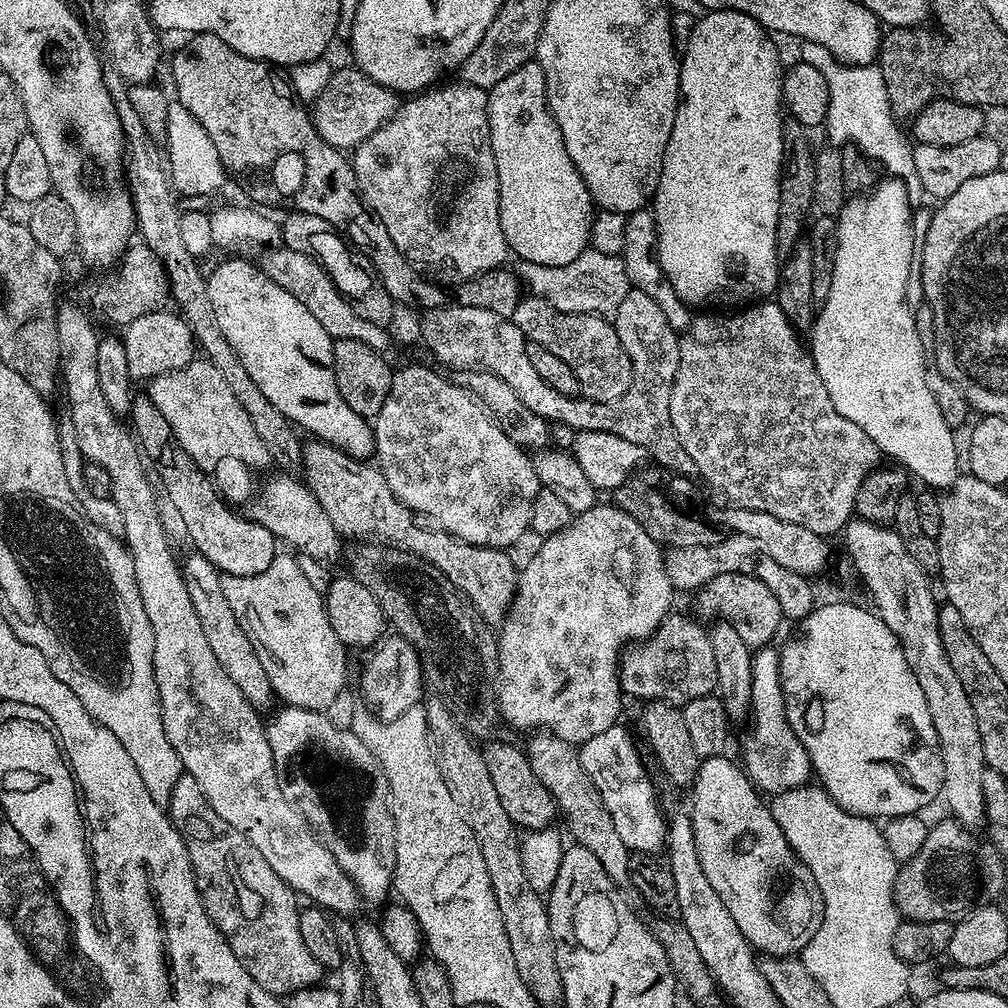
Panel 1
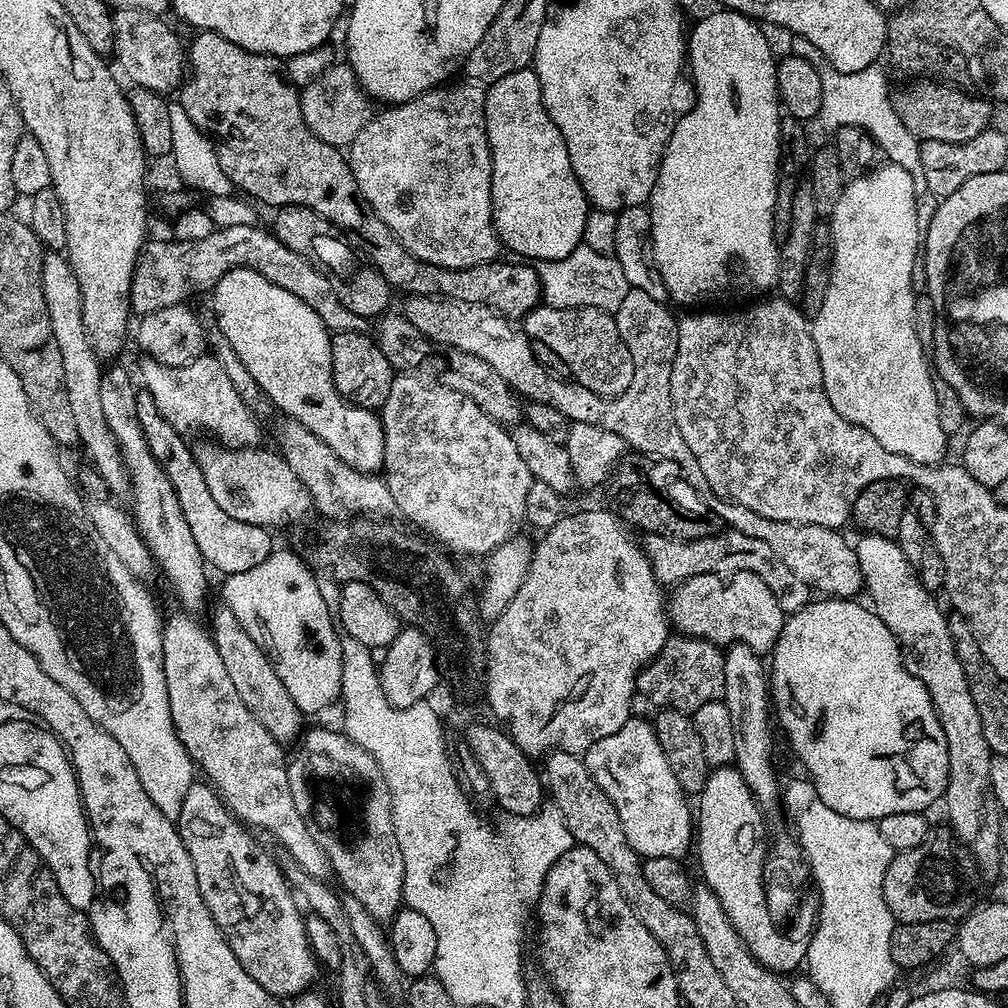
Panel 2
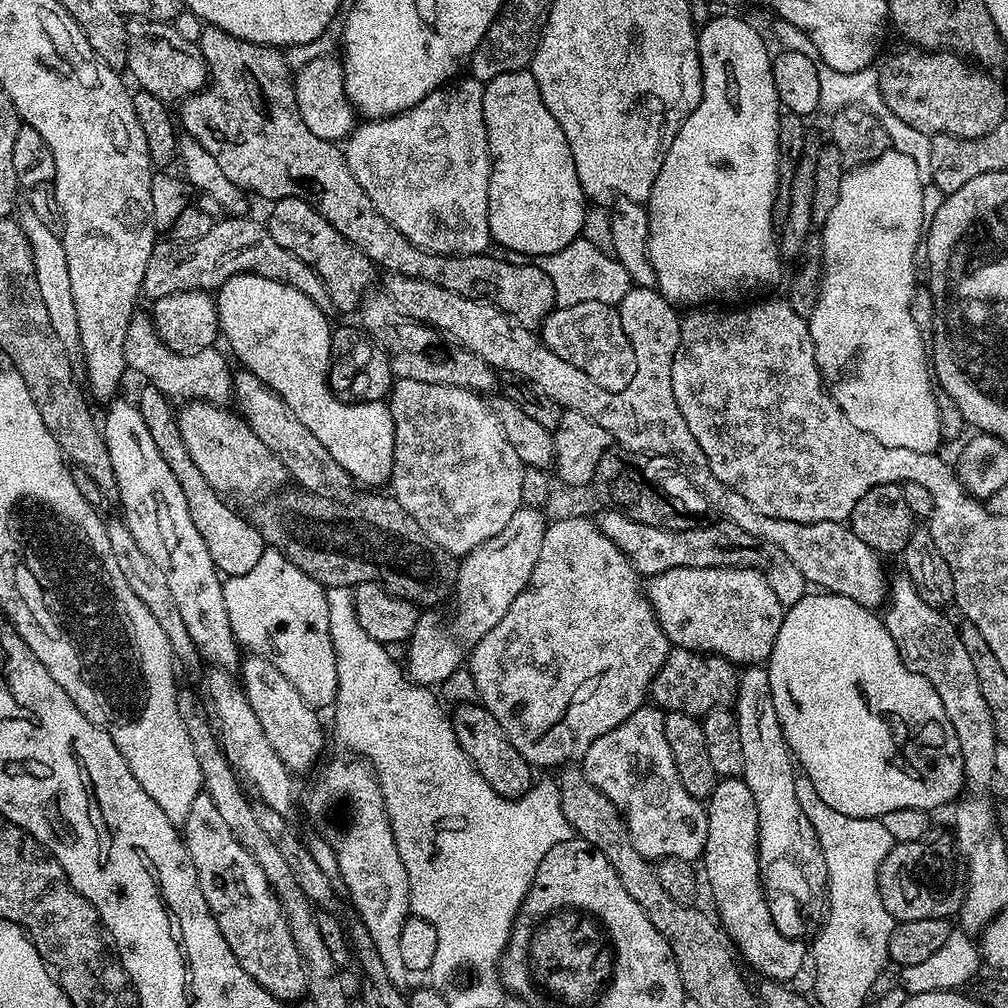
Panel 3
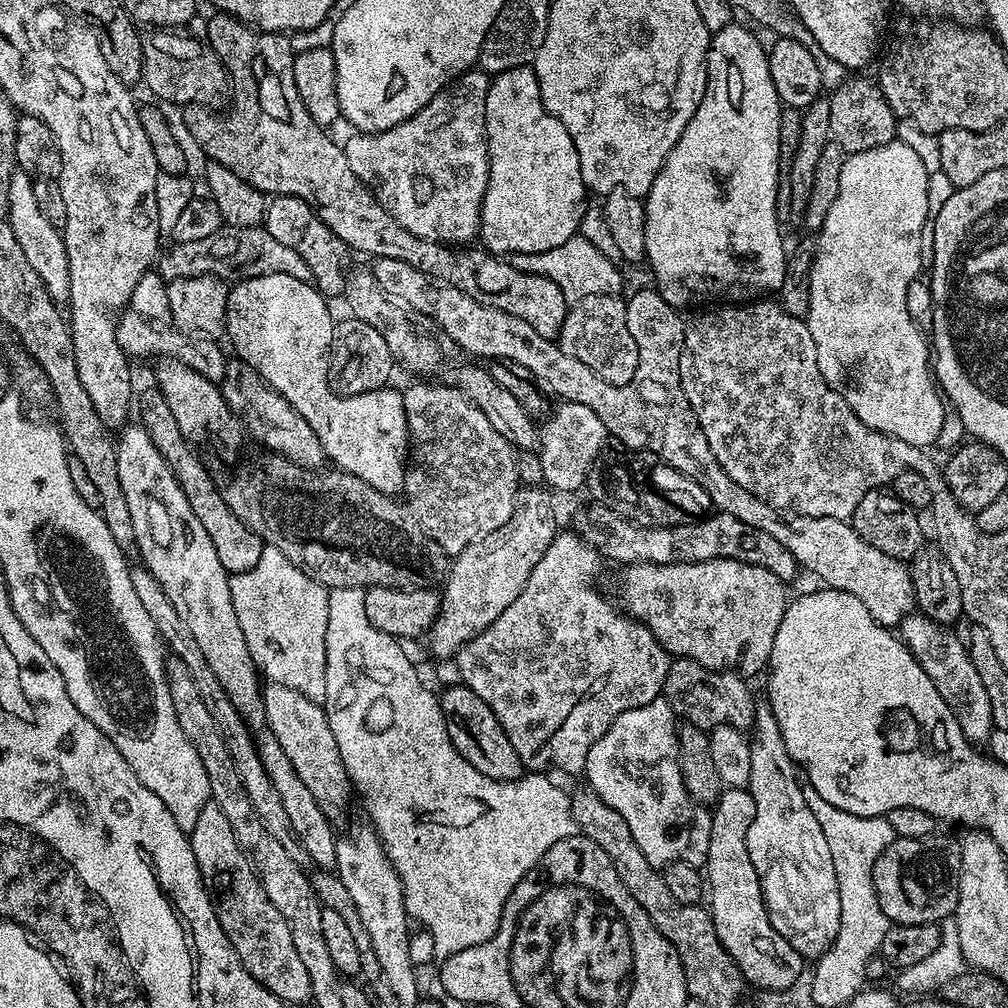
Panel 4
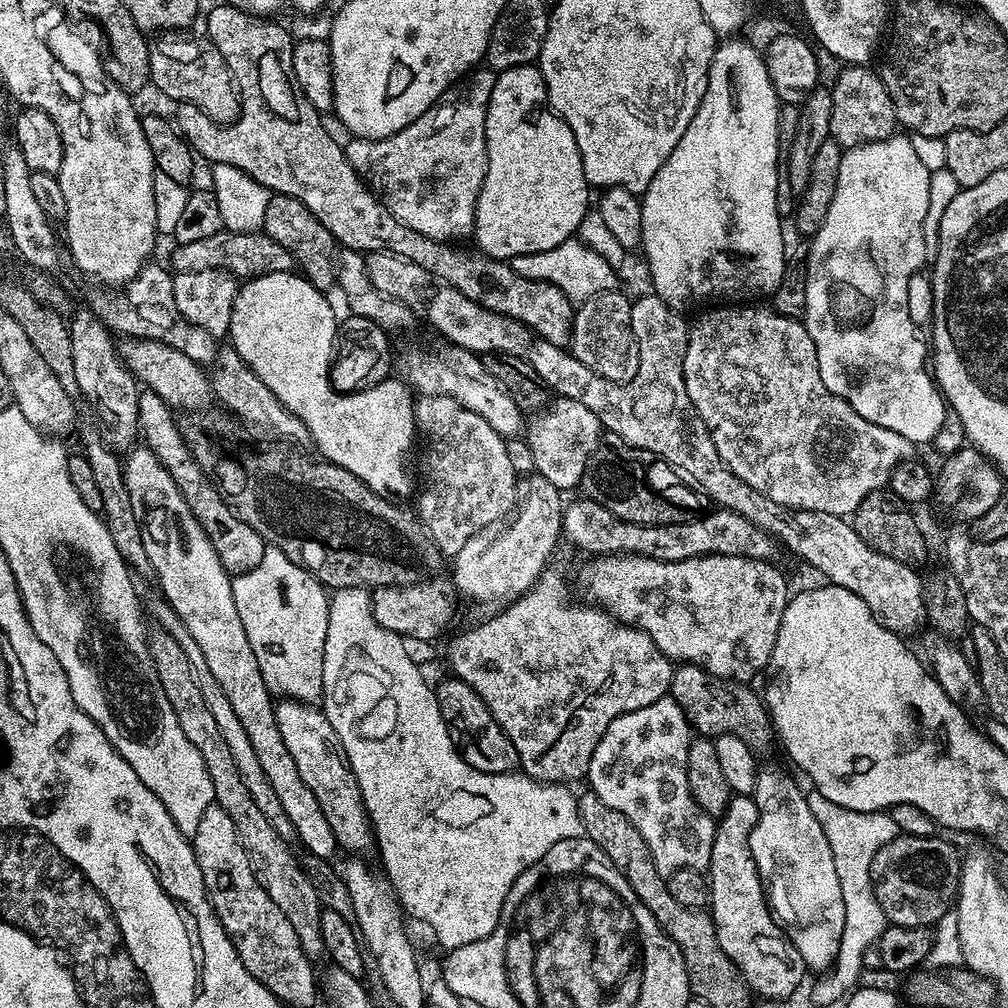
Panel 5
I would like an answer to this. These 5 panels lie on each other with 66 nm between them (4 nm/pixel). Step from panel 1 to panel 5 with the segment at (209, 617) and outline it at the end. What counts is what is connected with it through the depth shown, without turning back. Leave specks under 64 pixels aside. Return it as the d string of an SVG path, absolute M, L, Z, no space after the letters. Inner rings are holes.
M285 699L277 703L276 717L282 742L286 742L286 750L290 750L298 766L298 778L302 778L302 782L310 786L314 798L318 798L318 806L322 806L330 830L334 830L337 845L341 849L349 848L352 851L349 853L364 854L360 852L374 844L372 819L368 817L362 790L334 726L330 726L326 714L319 707L301 704L298 700Z

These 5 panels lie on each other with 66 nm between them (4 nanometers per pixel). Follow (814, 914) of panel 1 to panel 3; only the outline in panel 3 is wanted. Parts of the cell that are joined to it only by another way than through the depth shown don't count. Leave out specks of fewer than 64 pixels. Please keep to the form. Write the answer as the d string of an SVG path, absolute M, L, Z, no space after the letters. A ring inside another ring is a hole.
M720 778L716 781L716 789L708 796L706 807L708 825L702 876L708 879L712 900L720 911L719 923L727 939L736 943L735 951L740 951L745 962L754 971L761 972L764 980L792 982L803 970L804 964L806 968L806 944L804 940L783 936L777 930L770 918L768 903L764 901L760 856L756 852L760 823L754 794L750 794L750 786L746 786L742 778Z

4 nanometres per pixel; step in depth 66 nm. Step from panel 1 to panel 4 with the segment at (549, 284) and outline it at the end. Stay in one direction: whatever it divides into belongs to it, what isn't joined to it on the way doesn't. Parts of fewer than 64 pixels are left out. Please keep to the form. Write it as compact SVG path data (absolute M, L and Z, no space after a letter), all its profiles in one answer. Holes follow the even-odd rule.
M579 234L562 242L562 246L554 246L554 250L542 250L534 254L511 253L510 263L523 272L550 278L550 282L558 285L558 290L562 290L564 299L569 302L590 298L590 294L615 296L624 284L619 270L616 269L617 261L606 258L606 254L601 254L592 243L586 242L586 238Z

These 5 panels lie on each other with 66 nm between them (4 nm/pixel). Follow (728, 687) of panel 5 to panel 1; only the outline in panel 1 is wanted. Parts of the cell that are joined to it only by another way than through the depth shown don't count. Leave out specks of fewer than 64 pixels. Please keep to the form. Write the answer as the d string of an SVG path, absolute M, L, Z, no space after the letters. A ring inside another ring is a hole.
M668 615L660 629L647 640L629 647L620 657L620 687L623 695L637 696L640 702L665 700L667 704L683 706L694 698L713 695L717 691L718 662L714 660L714 646L710 646L708 628L699 628L688 616Z

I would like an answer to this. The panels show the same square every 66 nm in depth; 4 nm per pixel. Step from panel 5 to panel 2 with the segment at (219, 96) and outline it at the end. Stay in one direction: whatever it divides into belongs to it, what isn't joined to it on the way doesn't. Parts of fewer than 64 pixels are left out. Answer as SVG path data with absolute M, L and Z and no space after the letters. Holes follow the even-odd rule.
M121 8L112 17L116 46L114 57L120 68L137 88L149 88L161 94L175 93L186 76L186 48L172 33L168 24L163 24L159 15L142 10Z

